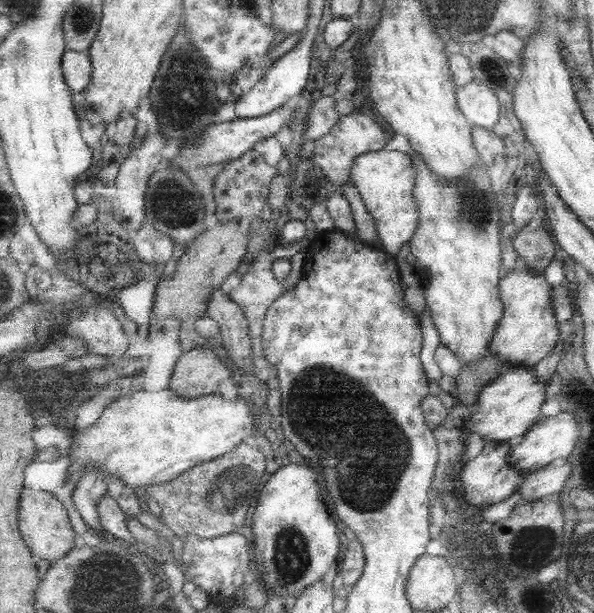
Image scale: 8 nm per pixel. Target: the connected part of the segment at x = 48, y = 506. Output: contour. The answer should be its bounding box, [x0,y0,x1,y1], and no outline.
[20,488,77,563]

